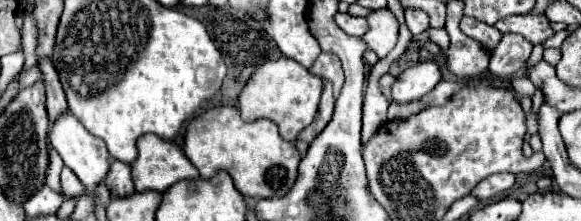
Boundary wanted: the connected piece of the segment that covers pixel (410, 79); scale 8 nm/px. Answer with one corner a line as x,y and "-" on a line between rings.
432,61
408,67
392,85
392,99
398,103
414,101
432,91
442,81
440,67

